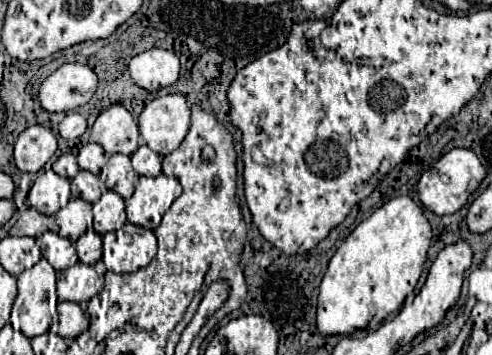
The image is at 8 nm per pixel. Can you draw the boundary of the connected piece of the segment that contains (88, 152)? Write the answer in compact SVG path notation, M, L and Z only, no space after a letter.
M87 143L85 147L81 147L79 155L77 155L77 163L81 169L85 171L91 171L91 173L99 173L101 167L107 163L107 157L105 157L105 151L101 145L97 143Z

